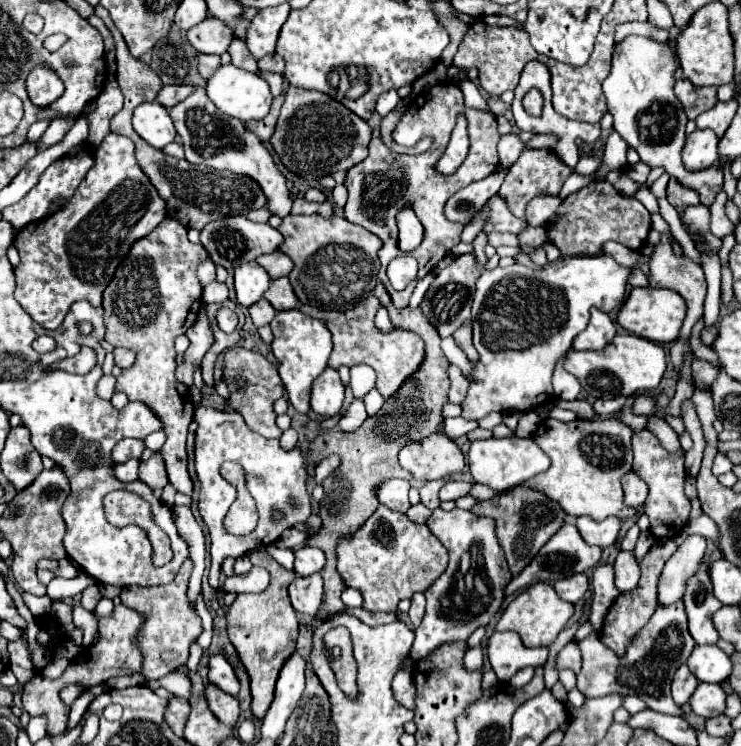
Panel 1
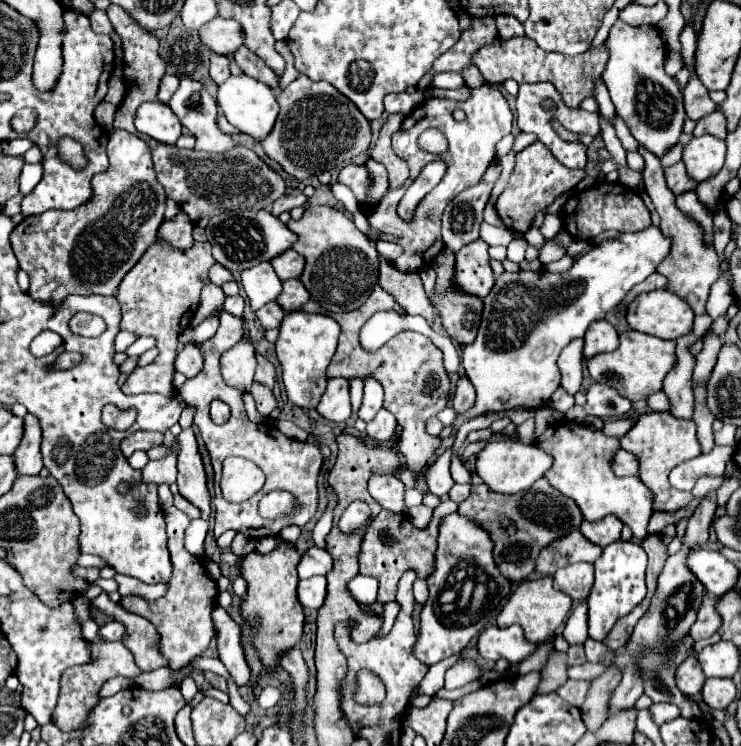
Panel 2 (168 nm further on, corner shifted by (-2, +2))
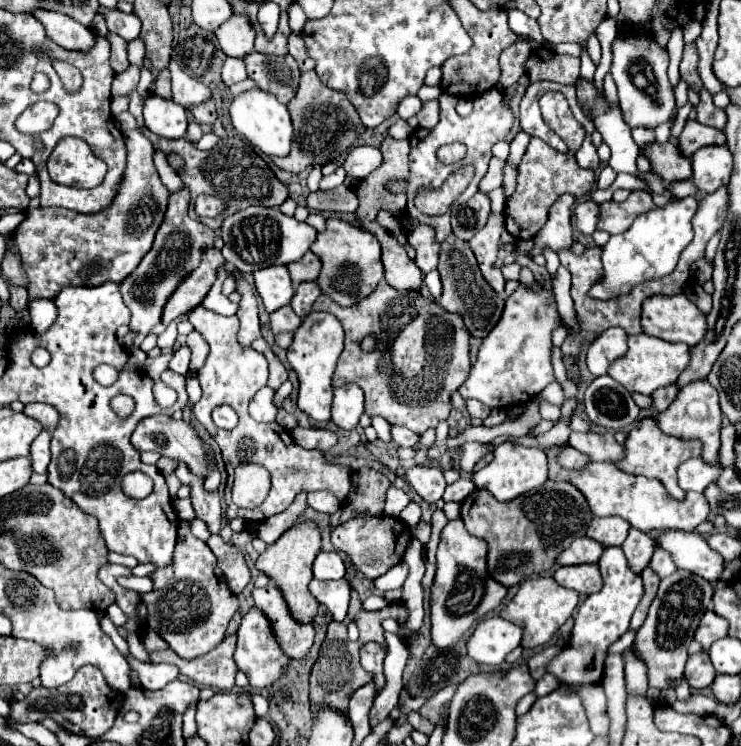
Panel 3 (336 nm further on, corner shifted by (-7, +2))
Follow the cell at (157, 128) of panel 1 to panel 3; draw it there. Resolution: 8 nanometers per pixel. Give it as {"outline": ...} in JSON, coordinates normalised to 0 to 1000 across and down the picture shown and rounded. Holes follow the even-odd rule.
{"outline":[[[201,129],[193,145],[196,169],[217,185],[247,185],[252,177],[252,153],[233,134]]]}

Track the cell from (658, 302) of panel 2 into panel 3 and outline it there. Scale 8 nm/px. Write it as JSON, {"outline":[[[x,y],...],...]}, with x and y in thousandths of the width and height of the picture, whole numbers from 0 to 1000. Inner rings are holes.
{"outline":[[[924,394],[879,397],[876,402],[870,402],[868,421],[865,421],[865,437],[870,448],[887,450],[900,458],[924,458],[930,464],[938,464],[941,458],[946,458],[954,442],[951,421]]]}

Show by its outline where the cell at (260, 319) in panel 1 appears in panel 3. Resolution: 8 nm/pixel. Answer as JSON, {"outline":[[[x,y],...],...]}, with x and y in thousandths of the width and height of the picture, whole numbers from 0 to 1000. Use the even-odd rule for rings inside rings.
{"outline":[[[382,410],[374,418],[366,418],[363,426],[366,426],[366,442],[368,442],[368,448],[398,445],[404,440],[404,434],[406,434],[406,426],[395,418],[393,410]]]}

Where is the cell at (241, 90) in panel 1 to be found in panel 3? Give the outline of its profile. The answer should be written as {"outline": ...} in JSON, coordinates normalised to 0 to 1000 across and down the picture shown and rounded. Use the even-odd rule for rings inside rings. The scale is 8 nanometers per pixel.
{"outline":[[[339,118],[314,131],[309,153],[312,153],[312,164],[317,174],[325,177],[341,196],[352,198],[360,209],[387,209],[390,206],[393,182],[395,182],[393,158],[390,158],[387,142],[379,139],[368,126],[352,118]]]}

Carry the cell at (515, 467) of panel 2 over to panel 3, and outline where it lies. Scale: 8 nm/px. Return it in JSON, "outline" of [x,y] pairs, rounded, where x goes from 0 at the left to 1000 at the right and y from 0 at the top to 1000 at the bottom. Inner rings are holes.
{"outline":[[[682,592],[682,595],[673,595],[665,609],[668,609],[665,619],[657,622],[652,630],[638,635],[638,646],[644,649],[644,654],[660,657],[671,670],[687,673],[687,670],[698,668],[700,662],[709,662],[709,660],[735,649],[735,643],[738,643],[738,611],[733,603]]]}

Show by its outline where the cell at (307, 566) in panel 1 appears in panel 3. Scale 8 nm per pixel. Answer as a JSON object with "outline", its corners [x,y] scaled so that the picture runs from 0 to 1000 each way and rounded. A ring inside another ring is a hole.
{"outline":[[[430,740],[422,753],[422,769],[428,777],[460,777],[468,761],[457,740]]]}

